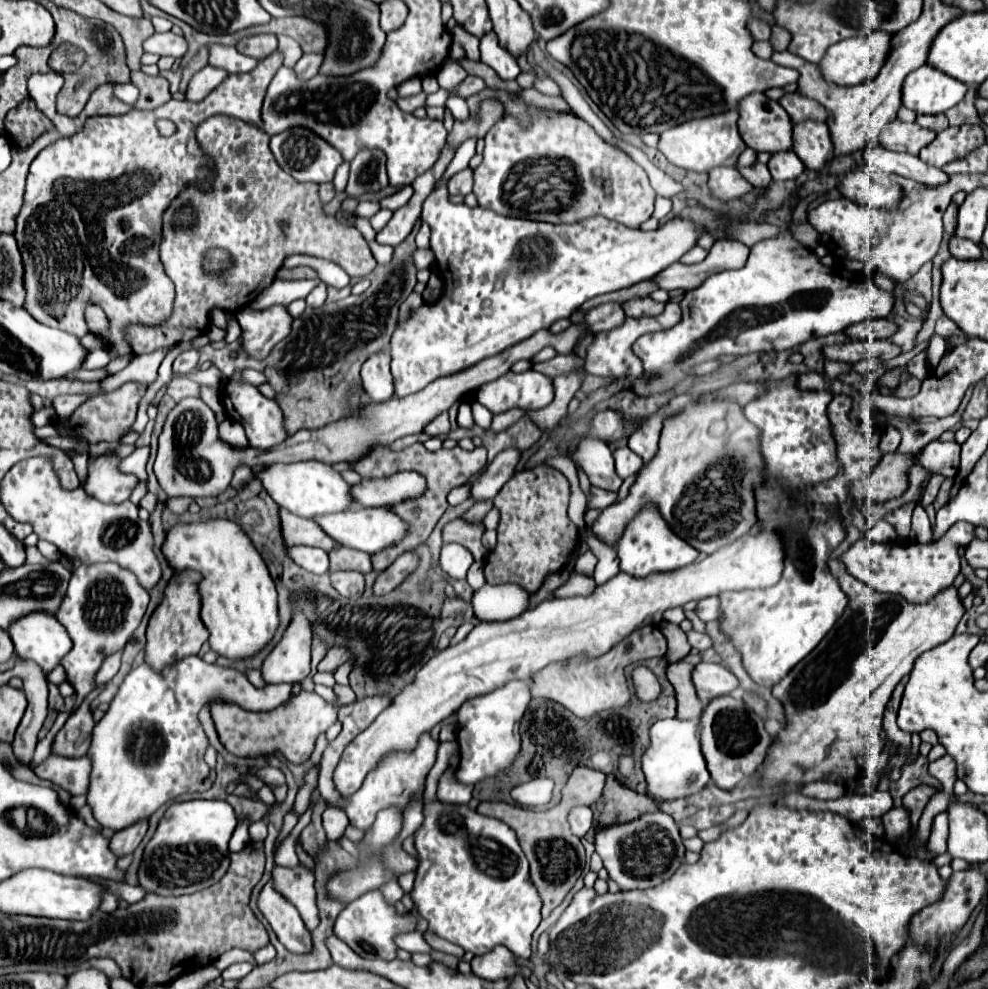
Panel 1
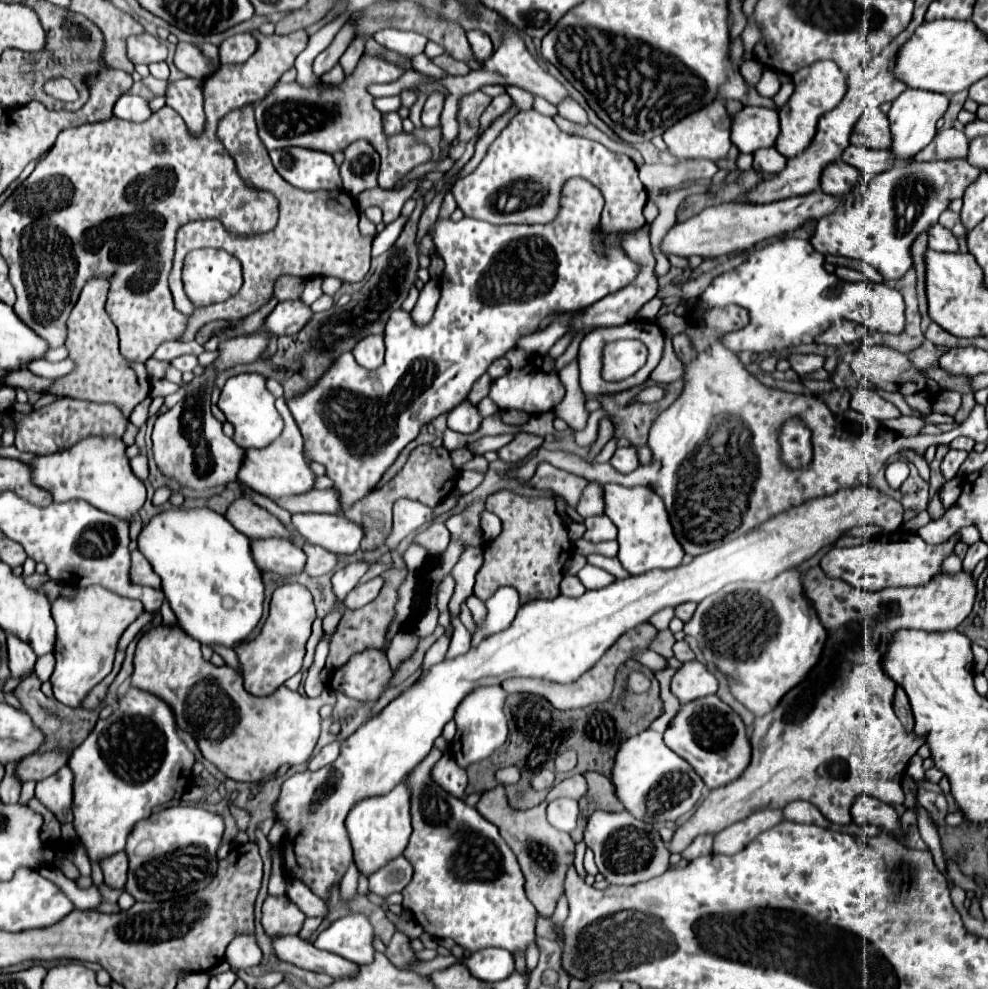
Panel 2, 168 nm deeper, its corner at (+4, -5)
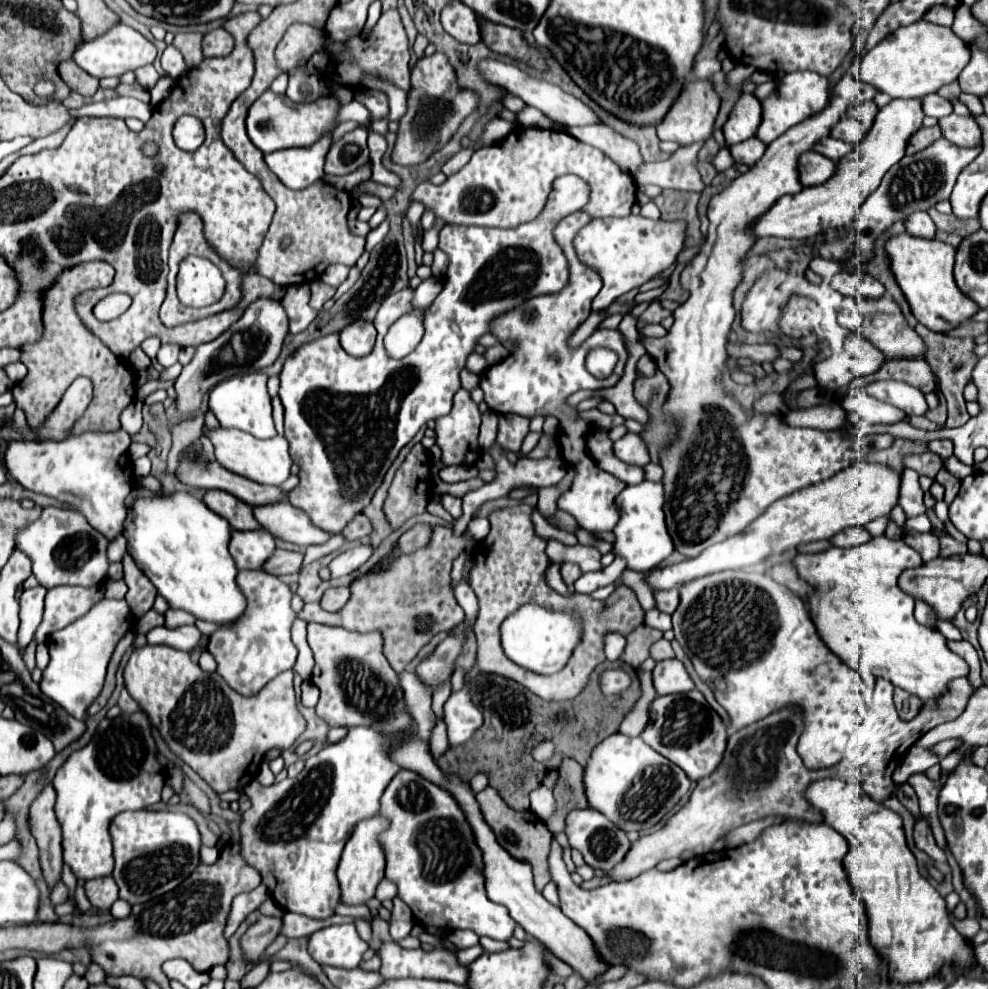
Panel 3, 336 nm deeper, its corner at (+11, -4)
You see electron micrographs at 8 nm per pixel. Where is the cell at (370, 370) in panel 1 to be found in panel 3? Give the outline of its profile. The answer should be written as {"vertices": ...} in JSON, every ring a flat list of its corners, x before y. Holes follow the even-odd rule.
{"vertices":[[354,321,348,329,340,331,340,343,346,353,354,357,364,357,372,351,376,339,376,329,370,321]]}

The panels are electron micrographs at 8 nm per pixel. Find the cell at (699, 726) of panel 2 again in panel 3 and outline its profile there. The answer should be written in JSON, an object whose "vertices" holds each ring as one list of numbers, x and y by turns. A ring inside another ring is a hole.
{"vertices":[[698,689,680,695,656,697,650,705,650,721,640,737,662,757,676,763,692,781,710,775,722,761,726,749,726,727,718,713,706,703]]}

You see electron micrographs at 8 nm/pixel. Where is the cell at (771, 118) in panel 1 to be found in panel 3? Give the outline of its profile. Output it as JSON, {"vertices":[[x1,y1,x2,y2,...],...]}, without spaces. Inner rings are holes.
{"vertices":[[742,93,736,99,736,103,728,115,728,121,722,127,728,147,756,135,756,129,758,129,760,119,762,119,760,109,762,109,760,101,752,93]]}

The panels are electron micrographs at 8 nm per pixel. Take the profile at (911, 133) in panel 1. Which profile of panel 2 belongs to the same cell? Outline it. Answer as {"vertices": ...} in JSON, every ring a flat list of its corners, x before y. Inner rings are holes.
{"vertices":[[881,110,865,114,857,122,851,142,865,146,865,148,889,148,893,138,891,138,887,116,883,116]]}

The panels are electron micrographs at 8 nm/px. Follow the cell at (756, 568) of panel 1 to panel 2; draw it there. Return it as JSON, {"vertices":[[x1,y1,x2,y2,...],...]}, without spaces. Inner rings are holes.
{"vertices":[[857,486,855,490,839,490,827,498,813,498,801,506,795,506,787,512,781,512,765,522,763,530,753,530,743,534,707,554,695,556,691,564,681,564,671,570,653,570,643,576,629,576,625,580,615,580,613,584,587,590,579,598,557,596,555,600,533,600,519,608,511,626,503,632,497,632,485,638,477,648,471,648,467,654,451,660,443,660,431,666,423,676,419,676,409,688,405,688,395,700,391,700,377,716,369,718,357,732,353,732,343,744,339,758,317,772,301,772,287,778,281,786,281,796,275,804,275,812,279,820,287,826,287,834,283,840,283,866,287,878,303,880,319,898,327,898,327,890,341,882,349,862,351,862,351,844,345,832,345,818,355,802,375,794,387,794,395,788,403,776,407,776,433,748,435,738,441,736,443,726,453,720,457,706,461,700,479,686,503,684,509,678,543,678,551,682,575,682,581,674,591,670,595,662,617,642,619,636,633,630,635,626,649,622,649,618,667,608,679,606,683,602,701,602,703,598,719,592,727,584,733,582,769,582,779,576,783,570,797,568,801,562,809,560,817,550,827,544,837,542,853,526,875,524,885,532,893,532,903,522,903,506,889,496,873,490,869,486]]}

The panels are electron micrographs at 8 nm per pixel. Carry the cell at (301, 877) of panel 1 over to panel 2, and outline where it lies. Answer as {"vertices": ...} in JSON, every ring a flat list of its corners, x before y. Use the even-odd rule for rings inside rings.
{"vertices":[[285,894,267,896,267,900,263,902,261,924,271,938,281,934,297,934,303,928,303,920,305,914]]}

